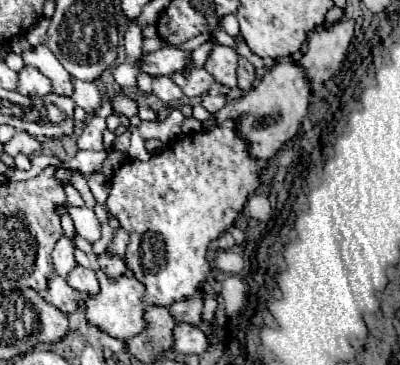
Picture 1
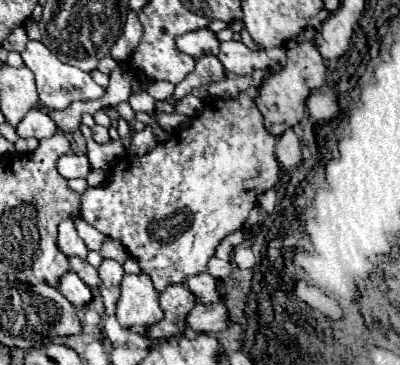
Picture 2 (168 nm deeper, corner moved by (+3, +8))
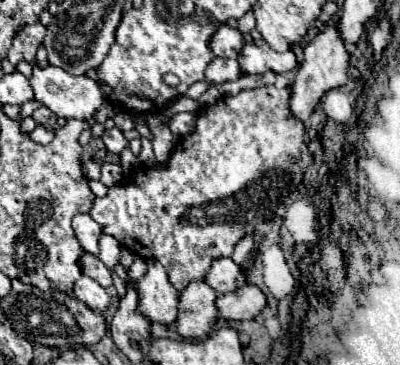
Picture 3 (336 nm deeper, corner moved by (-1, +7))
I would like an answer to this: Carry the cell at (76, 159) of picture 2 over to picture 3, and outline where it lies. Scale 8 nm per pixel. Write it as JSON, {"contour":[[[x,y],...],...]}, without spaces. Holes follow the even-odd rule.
{"contour":[[[97,153],[95,157],[87,159],[87,161],[83,163],[81,171],[83,171],[83,175],[85,175],[87,179],[99,179],[99,175],[101,175],[101,155]]]}

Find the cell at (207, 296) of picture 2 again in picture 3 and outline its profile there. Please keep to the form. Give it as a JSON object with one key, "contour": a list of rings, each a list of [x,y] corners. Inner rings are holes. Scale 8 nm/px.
{"contour":[[[225,257],[219,261],[213,261],[205,283],[217,293],[217,295],[225,295],[235,291],[235,279],[241,275],[241,267],[237,263],[233,263],[233,259]]]}

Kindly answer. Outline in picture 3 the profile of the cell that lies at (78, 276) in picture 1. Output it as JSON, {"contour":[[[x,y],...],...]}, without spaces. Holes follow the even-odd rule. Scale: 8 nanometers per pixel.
{"contour":[[[85,253],[85,255],[81,257],[81,271],[83,271],[85,275],[89,275],[91,279],[95,279],[101,287],[109,287],[109,285],[113,283],[111,271],[109,271],[109,269],[103,265],[103,261],[99,261],[99,257],[95,257],[95,255]]]}

